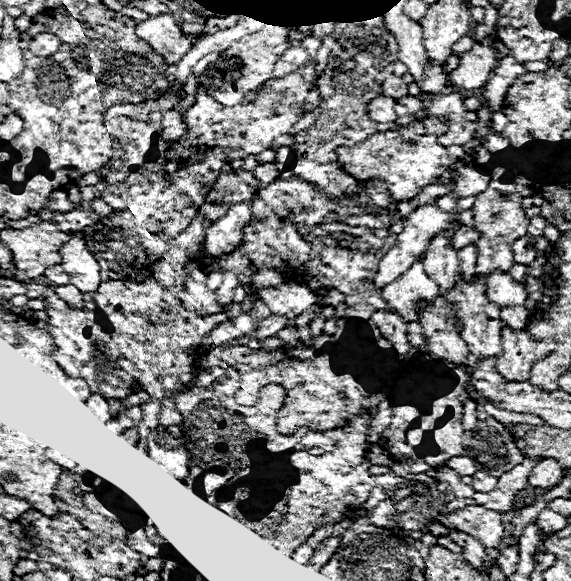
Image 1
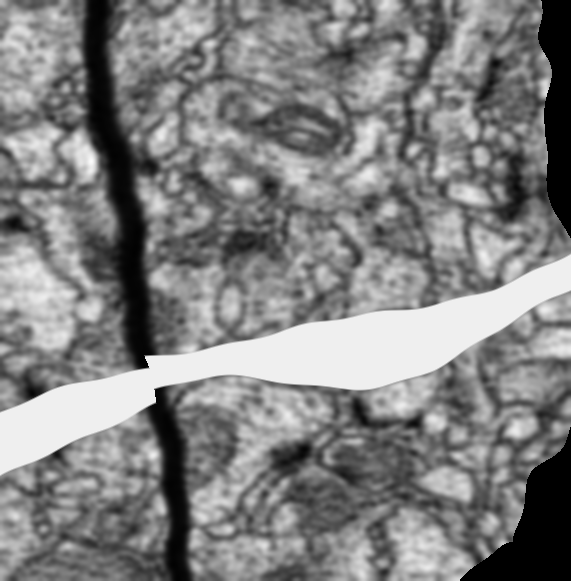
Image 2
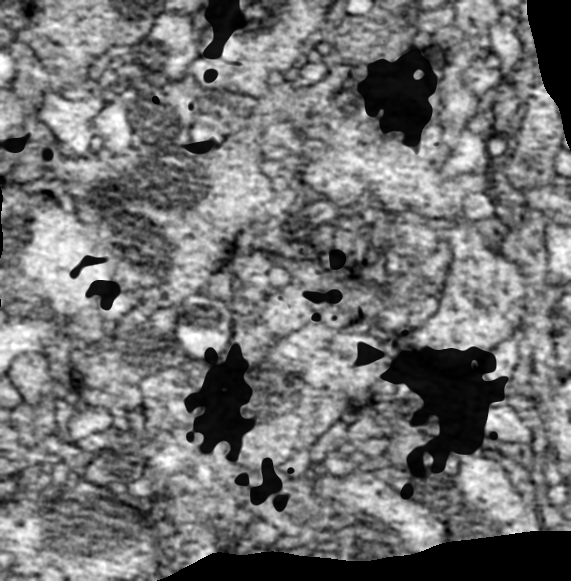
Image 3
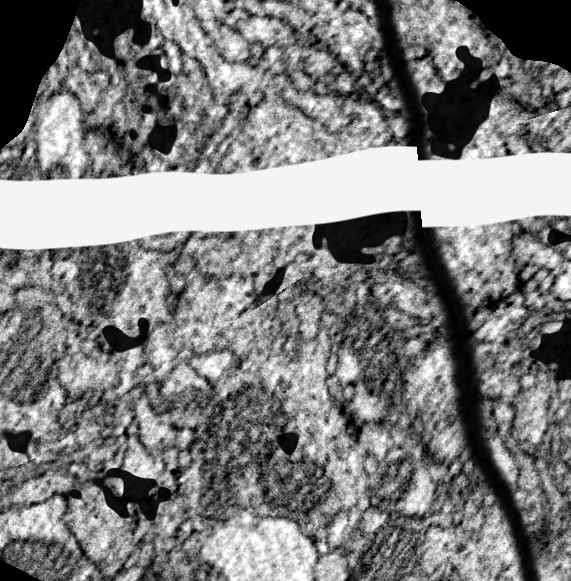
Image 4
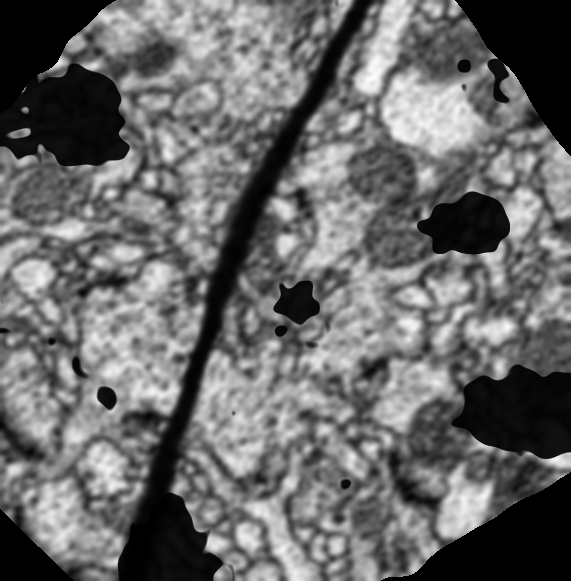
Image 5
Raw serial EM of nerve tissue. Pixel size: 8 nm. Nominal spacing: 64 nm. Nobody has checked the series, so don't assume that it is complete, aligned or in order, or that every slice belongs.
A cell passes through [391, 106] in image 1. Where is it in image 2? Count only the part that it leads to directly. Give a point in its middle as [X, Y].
[332, 32]

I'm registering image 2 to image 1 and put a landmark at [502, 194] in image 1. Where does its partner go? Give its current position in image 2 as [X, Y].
[453, 101]

